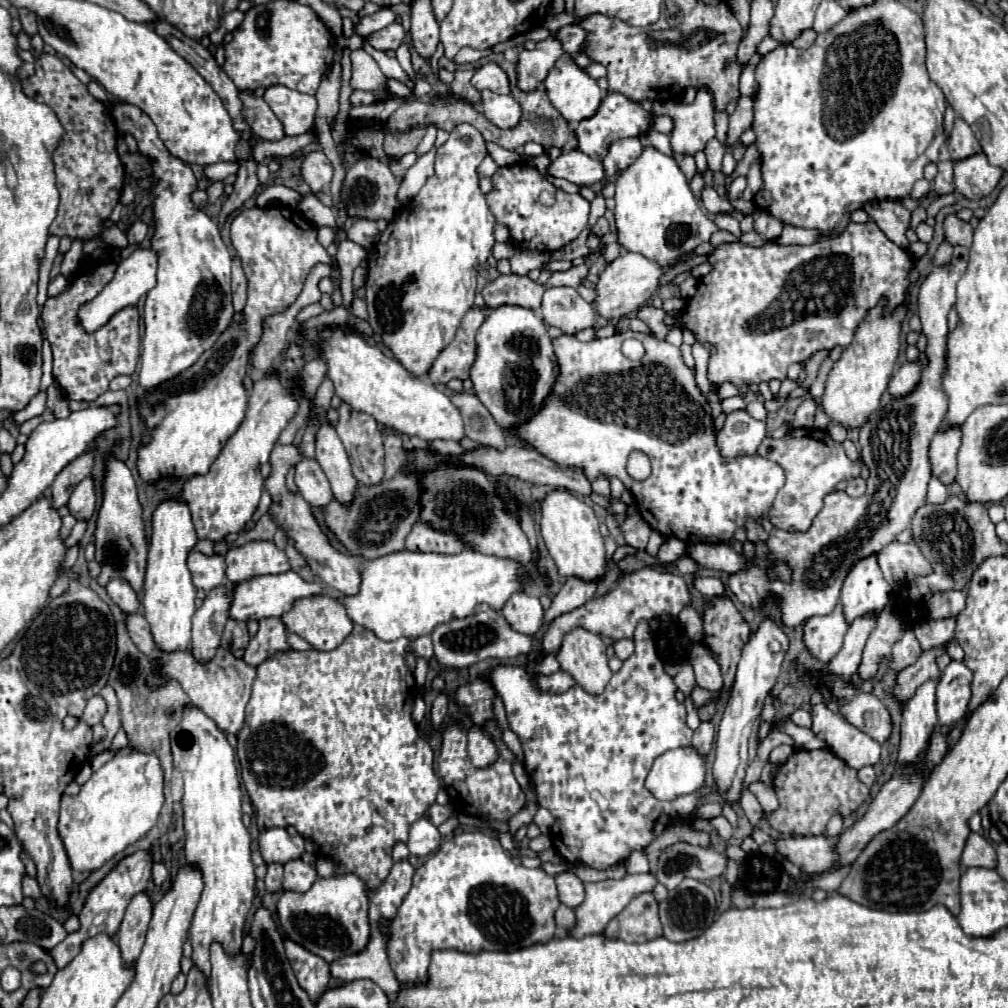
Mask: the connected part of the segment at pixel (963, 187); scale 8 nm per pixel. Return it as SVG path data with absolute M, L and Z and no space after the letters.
M984 153L954 163L954 185L966 199L982 199L994 191L1002 177L1002 169L988 163Z

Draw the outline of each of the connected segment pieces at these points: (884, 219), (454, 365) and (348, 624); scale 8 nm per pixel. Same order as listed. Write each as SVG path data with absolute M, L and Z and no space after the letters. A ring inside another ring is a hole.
M900 201L866 203L864 211L884 231L884 235L902 249L908 249L906 231L910 227L910 211Z
M472 307L456 333L456 339L438 355L428 377L434 385L446 385L450 379L466 381L470 377L470 367L476 359L476 331L484 323L484 313Z
M304 597L304 601L296 601L296 605L280 617L288 631L306 639L316 651L332 651L336 649L352 631L352 621L348 619L344 605L332 597Z

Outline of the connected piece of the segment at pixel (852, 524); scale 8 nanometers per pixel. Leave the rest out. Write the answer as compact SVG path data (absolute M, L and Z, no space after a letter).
M954 247L952 261L948 265L934 267L932 273L920 285L918 295L918 315L922 319L922 331L928 337L926 357L928 367L922 371L922 379L914 393L902 399L892 399L880 415L870 415L870 419L860 427L860 445L864 461L870 469L868 491L852 499L844 491L832 491L824 497L822 511L814 517L812 525L804 533L772 529L766 541L770 561L784 561L792 567L792 581L768 579L768 569L756 563L756 545L752 541L744 543L744 557L748 557L748 569L744 573L732 573L728 577L730 591L754 611L764 605L766 597L778 597L782 623L786 627L796 627L808 617L828 615L840 601L840 589L848 569L872 553L880 553L884 545L896 541L896 535L910 527L912 513L926 503L926 487L930 481L928 447L936 431L940 429L948 397L944 395L940 381L944 373L946 359L946 335L948 323L946 315L956 303L956 283L964 275L968 265L968 249Z

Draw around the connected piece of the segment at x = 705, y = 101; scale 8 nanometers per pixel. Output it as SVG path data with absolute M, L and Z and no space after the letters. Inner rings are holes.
M706 87L698 89L696 101L690 105L674 101L656 101L653 116L668 115L674 119L674 131L670 135L674 153L694 155L704 151L706 143L714 137L714 107Z

